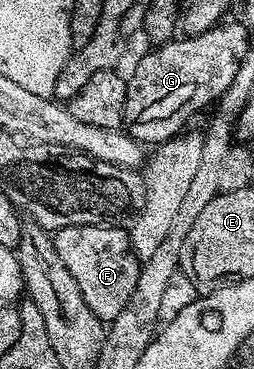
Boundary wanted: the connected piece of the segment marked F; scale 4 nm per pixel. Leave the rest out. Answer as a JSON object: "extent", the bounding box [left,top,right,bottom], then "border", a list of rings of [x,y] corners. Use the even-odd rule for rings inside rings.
{"extent":[54,225,141,321],"border":[[[69,225],[54,232],[57,257],[61,259],[61,265],[69,273],[69,277],[76,282],[76,287],[81,291],[81,297],[85,299],[85,305],[93,309],[98,319],[110,321],[129,305],[129,297],[133,297],[133,289],[137,289],[137,277],[141,260],[135,255],[131,247],[131,236],[119,225]]]}

